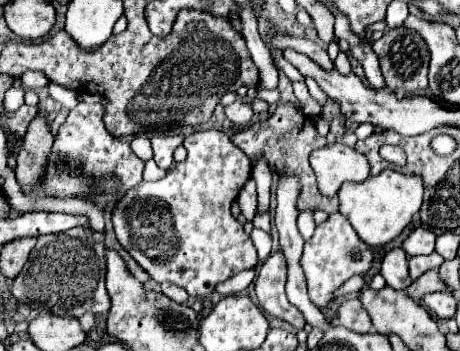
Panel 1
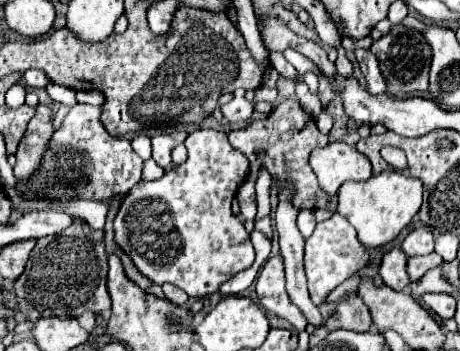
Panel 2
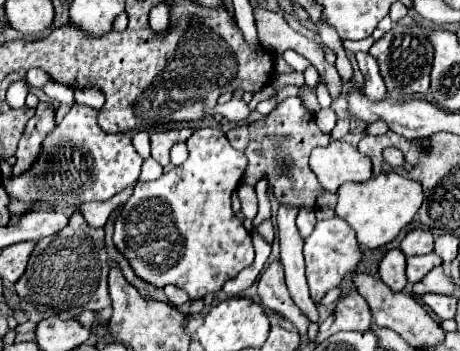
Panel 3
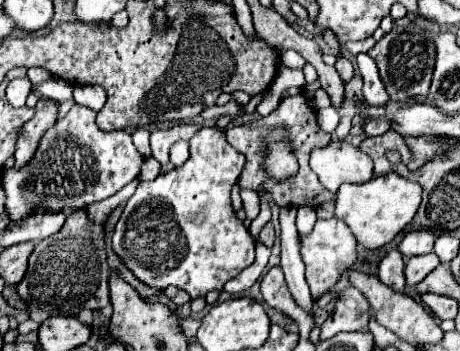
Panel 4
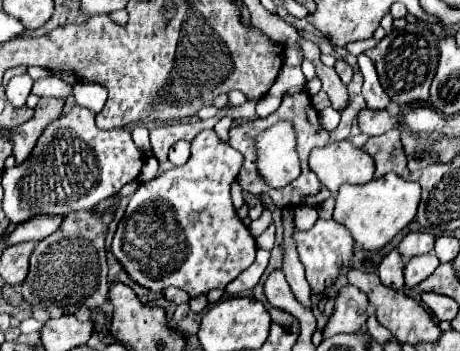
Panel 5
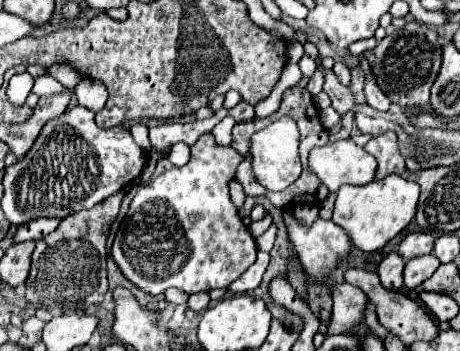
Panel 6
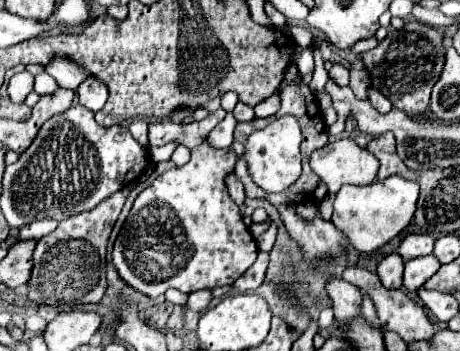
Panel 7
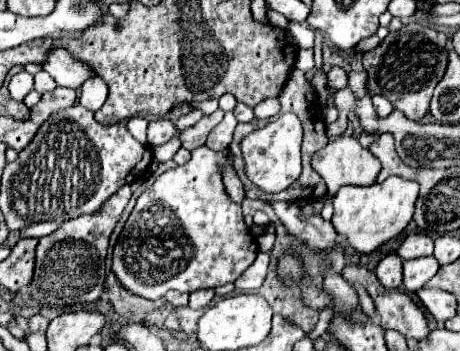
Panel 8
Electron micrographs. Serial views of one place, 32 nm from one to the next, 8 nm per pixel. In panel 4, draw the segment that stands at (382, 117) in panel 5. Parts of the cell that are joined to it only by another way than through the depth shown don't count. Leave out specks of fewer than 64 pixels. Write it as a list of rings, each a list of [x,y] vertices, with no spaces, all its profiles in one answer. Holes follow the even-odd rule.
[[[374,118],[374,120],[364,120],[364,132],[368,136],[380,136],[390,130],[390,124],[386,118]]]

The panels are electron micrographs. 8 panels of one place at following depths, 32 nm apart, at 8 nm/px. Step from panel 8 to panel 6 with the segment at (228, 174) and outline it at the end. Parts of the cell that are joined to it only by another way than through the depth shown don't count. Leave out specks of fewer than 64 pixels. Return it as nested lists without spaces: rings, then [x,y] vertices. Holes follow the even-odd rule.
[[[232,180],[232,182],[230,182],[230,196],[232,196],[234,206],[236,206],[236,208],[242,208],[246,196],[244,196],[244,190],[242,190],[242,186],[240,186],[238,180]]]

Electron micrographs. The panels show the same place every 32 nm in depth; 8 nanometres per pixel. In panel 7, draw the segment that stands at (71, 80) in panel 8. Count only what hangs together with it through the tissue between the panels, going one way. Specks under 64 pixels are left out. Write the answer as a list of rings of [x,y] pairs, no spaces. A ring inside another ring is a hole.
[[[56,58],[52,64],[46,66],[46,72],[48,72],[62,88],[70,88],[70,90],[76,90],[76,86],[88,78],[88,72],[84,72],[80,66],[76,66],[76,64],[70,62],[68,58],[66,58],[66,60]]]

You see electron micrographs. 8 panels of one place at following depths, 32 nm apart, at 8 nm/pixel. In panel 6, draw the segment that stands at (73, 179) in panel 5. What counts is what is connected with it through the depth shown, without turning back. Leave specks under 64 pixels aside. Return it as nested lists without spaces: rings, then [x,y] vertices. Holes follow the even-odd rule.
[[[74,106],[56,120],[50,120],[30,152],[6,168],[2,210],[12,226],[48,216],[66,218],[78,210],[90,210],[108,196],[120,192],[140,176],[148,156],[142,152],[124,126],[102,130],[94,122],[94,112]]]

